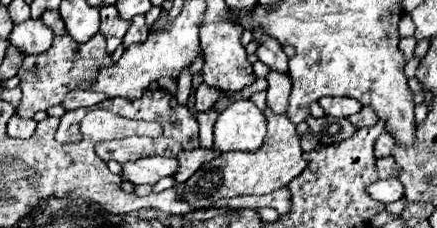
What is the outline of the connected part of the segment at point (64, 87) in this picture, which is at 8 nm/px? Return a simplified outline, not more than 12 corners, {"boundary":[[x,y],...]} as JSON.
{"boundary":[[54,37],[18,71],[20,117],[30,119],[92,85],[110,67],[106,39]]}

